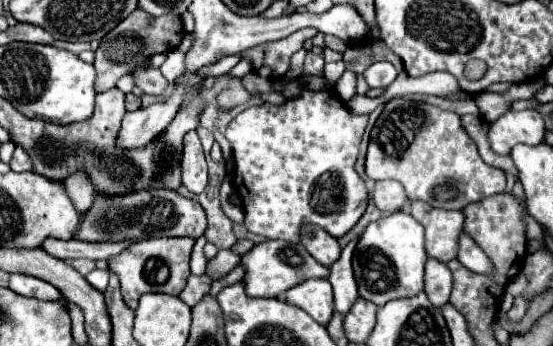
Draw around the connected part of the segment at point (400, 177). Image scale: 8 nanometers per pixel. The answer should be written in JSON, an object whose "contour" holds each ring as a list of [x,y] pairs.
{"contour":[[[392,99],[384,105],[370,133],[364,169],[374,181],[400,181],[410,201],[426,201],[438,209],[464,209],[468,203],[502,193],[506,187],[504,171],[480,159],[476,143],[460,123],[460,115],[406,99]]]}

